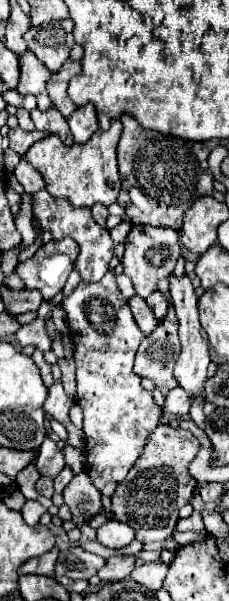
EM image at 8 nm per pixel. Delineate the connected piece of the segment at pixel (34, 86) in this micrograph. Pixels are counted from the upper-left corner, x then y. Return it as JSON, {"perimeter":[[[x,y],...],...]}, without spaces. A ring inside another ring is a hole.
{"perimeter":[[[31,50],[23,52],[19,56],[19,94],[33,94],[37,98],[37,108],[39,110],[47,110],[51,108],[51,98],[45,92],[45,84],[47,78],[51,76],[51,72],[47,70],[47,66],[43,62],[39,62],[39,58],[35,58],[35,54]]]}

